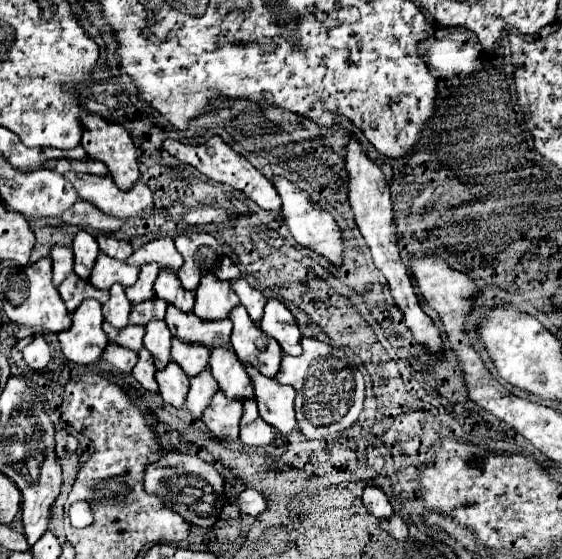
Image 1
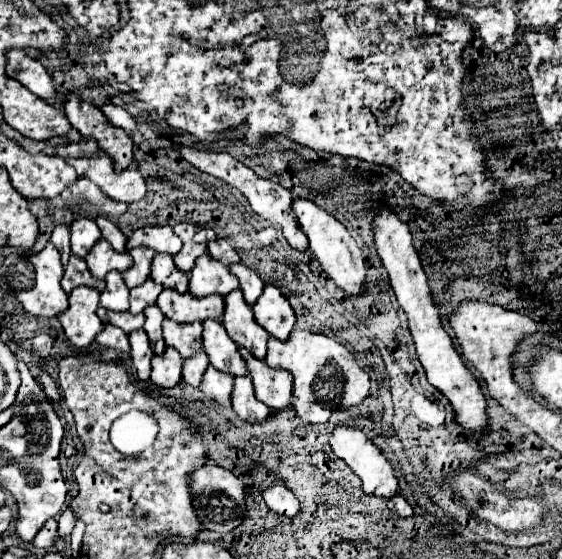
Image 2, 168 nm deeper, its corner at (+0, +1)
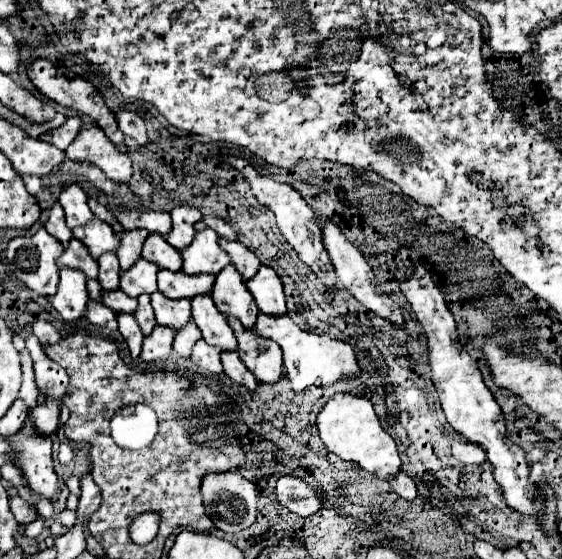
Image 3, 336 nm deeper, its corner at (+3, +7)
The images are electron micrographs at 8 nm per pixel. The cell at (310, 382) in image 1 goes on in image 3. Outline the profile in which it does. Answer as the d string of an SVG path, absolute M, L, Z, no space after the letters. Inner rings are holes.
M259 313L255 333L265 337L265 339L275 341L283 349L285 373L287 373L295 393L301 393L301 391L305 391L313 385L329 387L329 385L335 385L339 381L355 381L361 375L361 367L357 363L355 351L347 341L303 331L287 315L283 315L283 317L263 317L263 313Z

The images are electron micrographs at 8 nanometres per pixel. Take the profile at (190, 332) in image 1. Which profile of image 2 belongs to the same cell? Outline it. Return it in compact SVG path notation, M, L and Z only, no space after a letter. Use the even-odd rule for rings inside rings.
M164 289L158 295L160 311L178 323L192 323L202 319L222 319L224 313L224 299L222 295L206 295L196 299L194 295L178 295L178 291Z

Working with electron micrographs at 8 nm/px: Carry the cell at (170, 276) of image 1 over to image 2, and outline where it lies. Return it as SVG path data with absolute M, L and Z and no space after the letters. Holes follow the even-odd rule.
M156 253L152 259L152 269L156 269L156 271L150 273L150 277L156 283L162 283L164 287L172 287L180 293L188 291L188 275L178 271L178 267L174 267L174 261L170 255Z

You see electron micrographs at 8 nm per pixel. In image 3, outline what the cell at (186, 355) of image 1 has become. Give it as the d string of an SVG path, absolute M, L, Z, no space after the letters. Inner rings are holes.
M155 291L151 295L151 305L155 309L157 323L163 327L179 331L191 323L191 301L171 301L163 297L163 293Z

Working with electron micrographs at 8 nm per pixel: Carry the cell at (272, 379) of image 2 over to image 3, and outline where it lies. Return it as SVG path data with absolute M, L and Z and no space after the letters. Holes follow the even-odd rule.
M229 321L237 337L237 353L245 367L255 375L259 383L275 385L283 377L283 353L281 347L273 341L265 341L257 333L247 333L239 321Z

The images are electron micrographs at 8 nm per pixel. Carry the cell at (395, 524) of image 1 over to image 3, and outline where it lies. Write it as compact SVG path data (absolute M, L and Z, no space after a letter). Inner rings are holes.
M399 473L395 475L391 481L391 489L401 497L401 499L407 499L407 501L413 501L417 497L417 487L415 487L415 481L405 475L405 473Z

